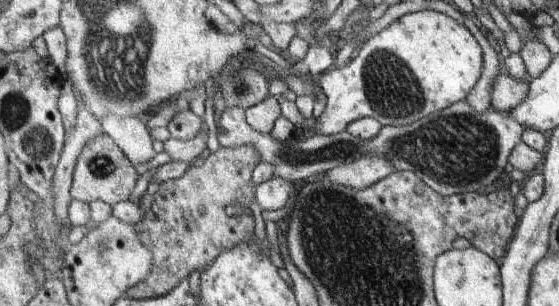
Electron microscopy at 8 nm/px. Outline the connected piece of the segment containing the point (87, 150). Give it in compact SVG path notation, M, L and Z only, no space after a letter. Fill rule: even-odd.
M106 133L87 139L87 144L76 154L71 192L74 199L91 202L102 200L113 208L117 203L128 201L137 186L137 170L128 155Z

